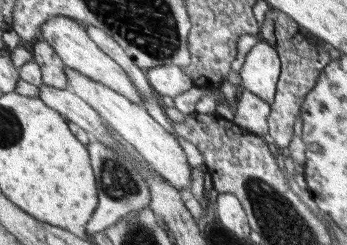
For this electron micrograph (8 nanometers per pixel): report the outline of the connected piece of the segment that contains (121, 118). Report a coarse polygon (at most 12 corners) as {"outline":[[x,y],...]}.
{"outline":[[65,66],[68,88],[180,192],[192,167],[140,103]]}

